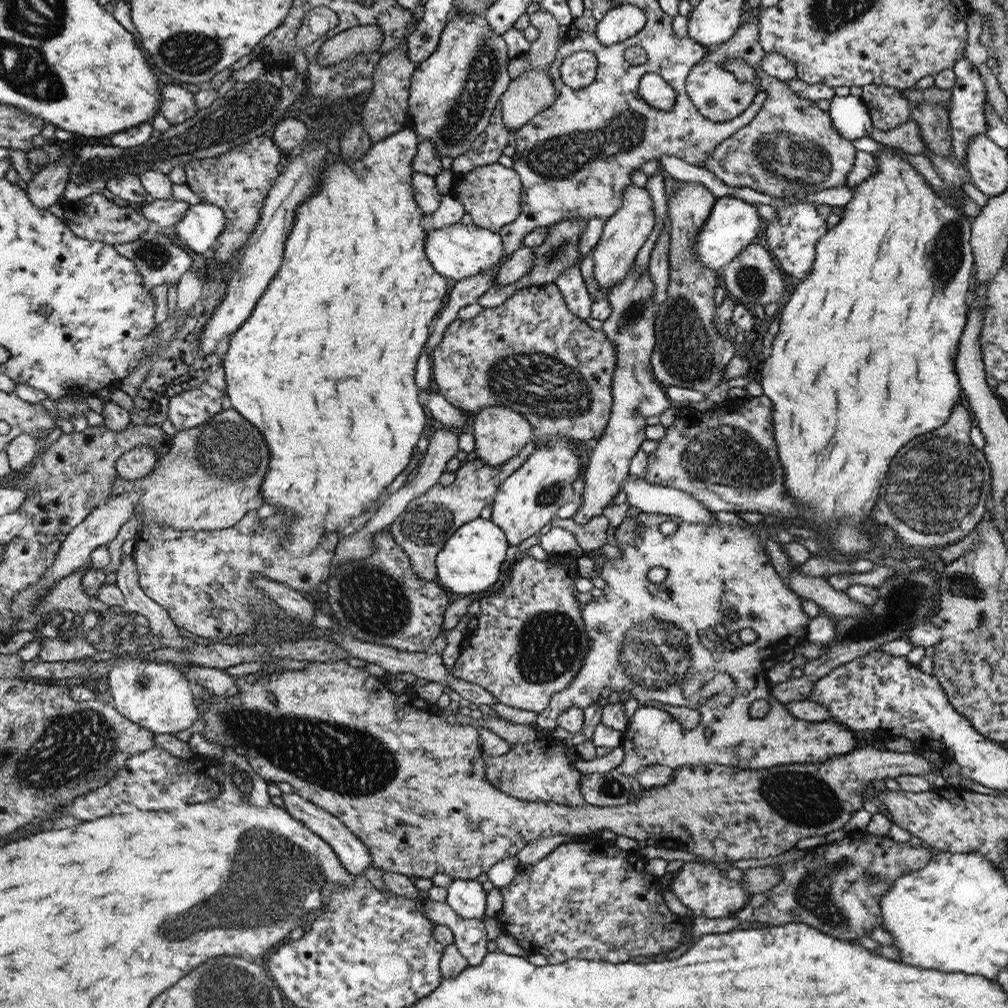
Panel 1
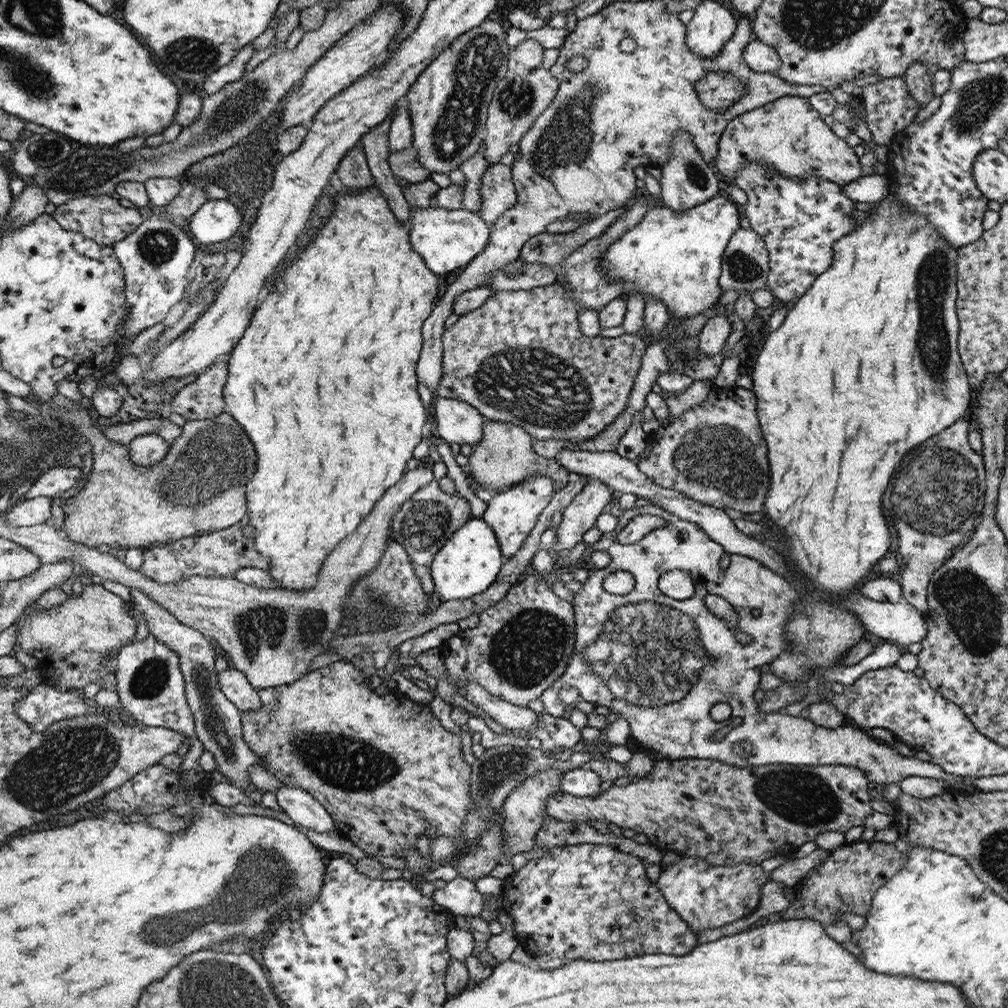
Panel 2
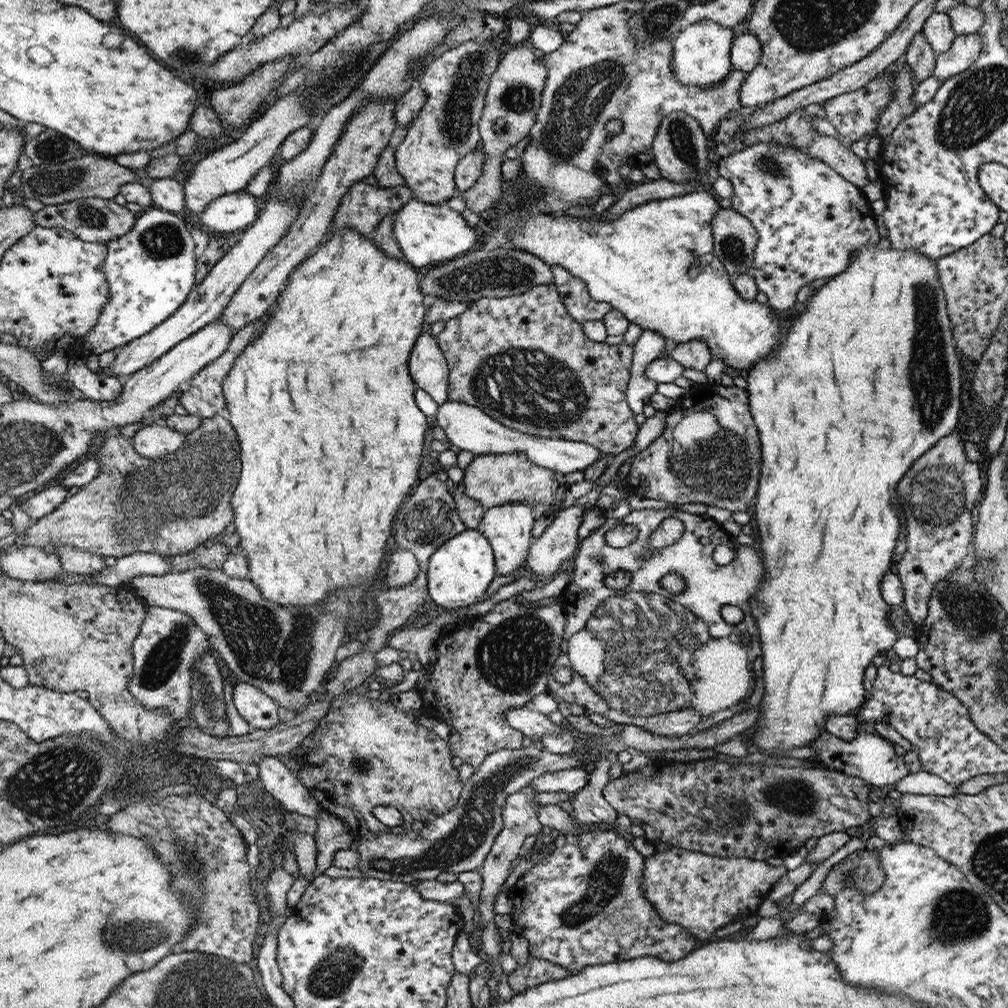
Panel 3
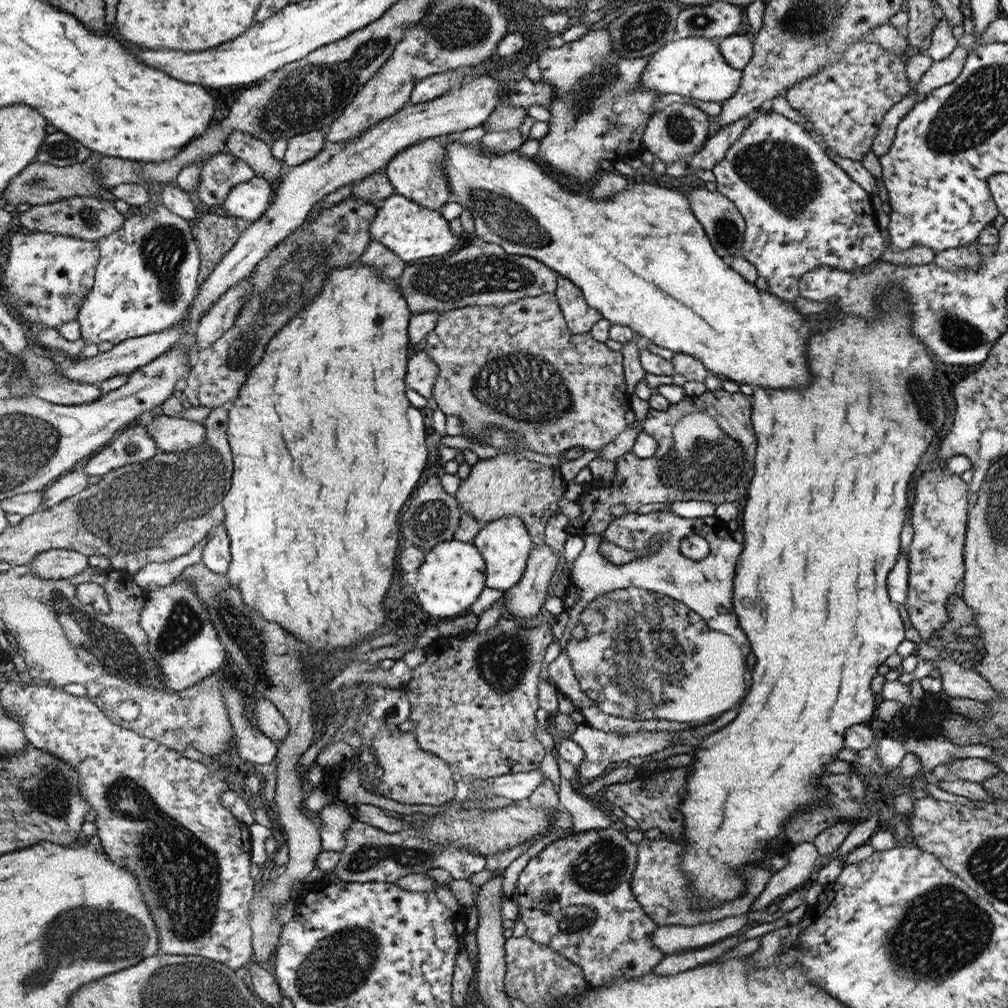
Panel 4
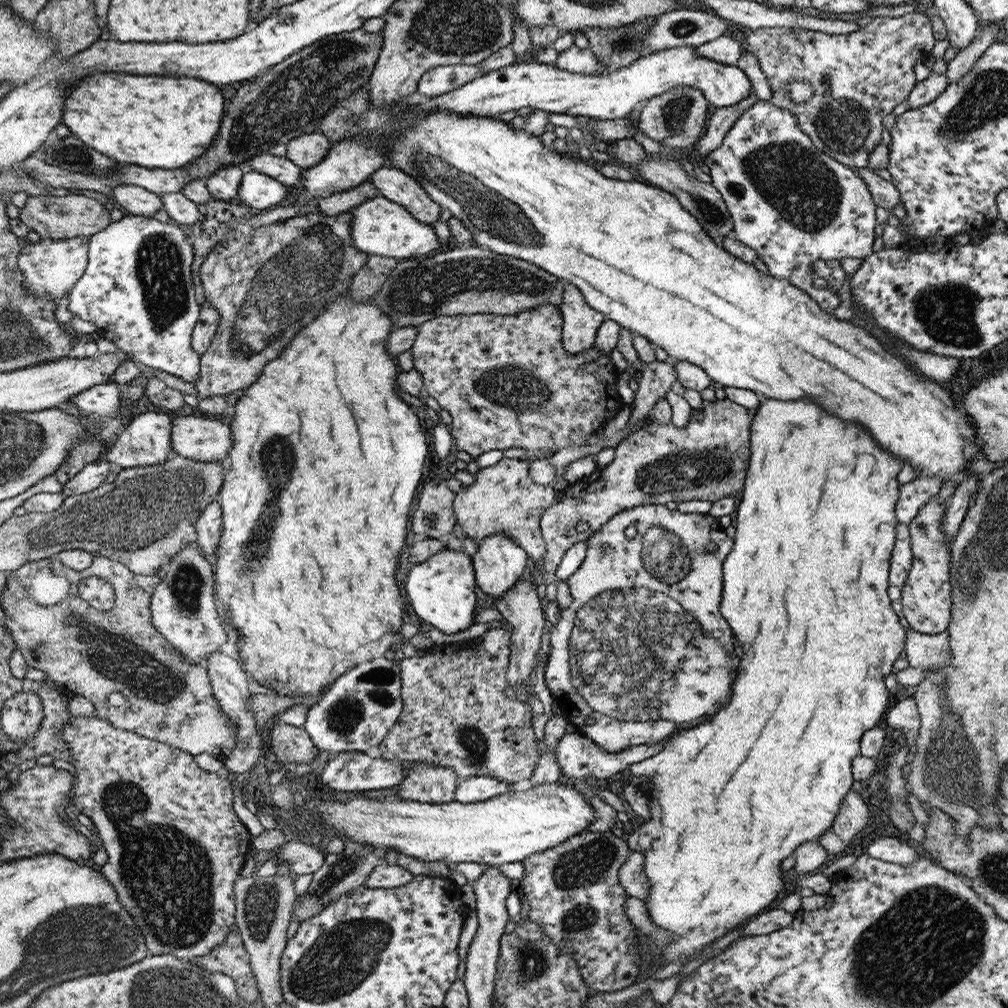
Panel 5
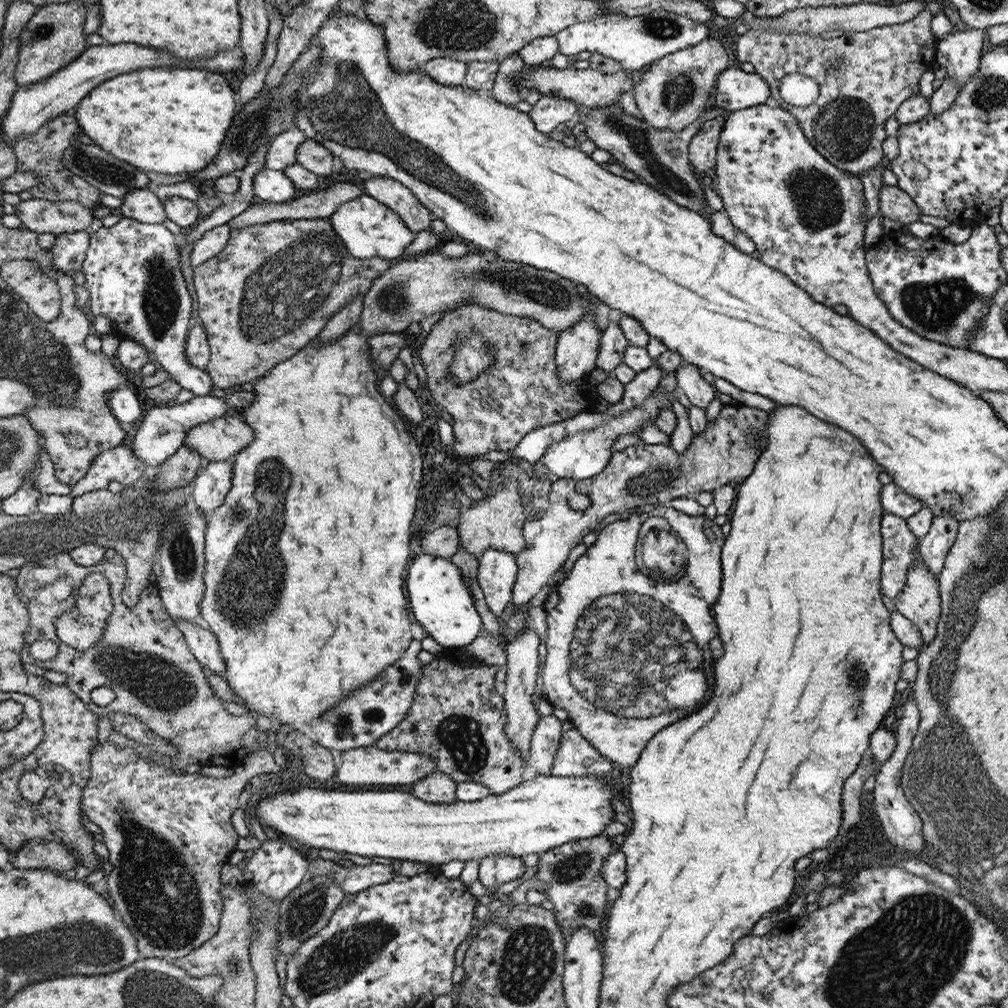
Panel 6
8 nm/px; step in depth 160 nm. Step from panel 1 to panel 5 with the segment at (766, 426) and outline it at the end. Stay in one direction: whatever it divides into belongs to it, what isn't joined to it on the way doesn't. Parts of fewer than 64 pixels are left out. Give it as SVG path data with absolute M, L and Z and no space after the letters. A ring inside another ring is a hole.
M730 399L703 400L699 409L691 409L689 421L685 427L677 427L672 421L660 424L650 420L645 427L636 429L630 438L620 442L615 447L614 460L603 469L593 472L578 482L569 484L565 489L557 492L557 502L543 514L540 532L547 544L547 552L538 563L532 563L529 573L534 584L538 586L546 579L546 584L554 582L556 570L566 555L566 551L576 543L587 541L616 513L649 504L666 505L667 502L686 502L689 500L703 500L716 502L727 496L739 496L745 487L751 459L750 427L755 415L755 409L745 408ZM578 522L586 522L588 530L578 532Z

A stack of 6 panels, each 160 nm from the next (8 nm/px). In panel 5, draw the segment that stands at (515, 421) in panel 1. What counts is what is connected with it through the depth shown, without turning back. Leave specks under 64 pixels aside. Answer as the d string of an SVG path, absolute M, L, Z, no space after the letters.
M501 456L494 464L480 468L470 486L456 493L455 516L468 538L480 542L494 533L504 533L526 550L532 563L546 555L547 544L540 532L543 514L557 502L553 484L536 484L529 475L529 461Z

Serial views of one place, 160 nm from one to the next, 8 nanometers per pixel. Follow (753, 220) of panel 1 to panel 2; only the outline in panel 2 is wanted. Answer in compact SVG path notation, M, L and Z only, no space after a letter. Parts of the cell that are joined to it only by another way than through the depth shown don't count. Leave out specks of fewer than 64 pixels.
M721 195L681 212L674 212L663 203L662 206L651 205L644 218L634 228L611 244L609 250L603 254L601 267L611 283L625 284L625 291L622 293L625 299L636 290L640 290L645 296L645 302L650 297L663 300L670 319L674 317L675 321L684 322L705 310L714 309L714 305L722 296L723 289L719 285L719 276L723 252L731 236L734 236L740 227L740 209L735 202Z

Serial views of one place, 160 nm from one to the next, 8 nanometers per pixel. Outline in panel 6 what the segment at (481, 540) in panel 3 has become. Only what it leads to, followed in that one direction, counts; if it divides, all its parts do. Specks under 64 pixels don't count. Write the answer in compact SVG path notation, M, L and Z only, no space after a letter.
M422 554L408 568L407 598L417 622L445 649L468 646L483 629L483 622L474 608L470 588L464 584L456 564L443 557Z

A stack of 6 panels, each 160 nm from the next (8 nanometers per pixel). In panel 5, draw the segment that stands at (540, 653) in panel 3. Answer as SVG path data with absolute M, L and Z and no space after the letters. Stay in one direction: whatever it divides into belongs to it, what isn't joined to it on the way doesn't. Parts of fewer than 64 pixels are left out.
M494 624L483 634L483 639L478 643L475 640L464 641L464 644L457 642L437 645L435 644L429 651L417 656L405 658L401 661L401 697L403 700L403 711L396 724L391 728L391 731L384 737L384 740L379 744L380 752L384 759L398 760L398 762L421 762L424 764L440 765L444 768L454 770L459 780L467 779L473 776L493 776L499 781L514 784L524 778L531 778L533 771L539 764L541 759L538 756L538 742L532 730L532 706L529 703L520 700L512 700L506 696L506 688L509 688L509 681L507 677L508 660L511 656L511 631L505 624Z

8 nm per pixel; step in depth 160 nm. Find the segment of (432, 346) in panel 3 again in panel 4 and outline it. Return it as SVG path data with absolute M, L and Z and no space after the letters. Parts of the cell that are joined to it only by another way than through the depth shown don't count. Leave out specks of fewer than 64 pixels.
M424 351L413 353L408 363L407 383L424 398L433 398L433 391L440 375L437 362Z

